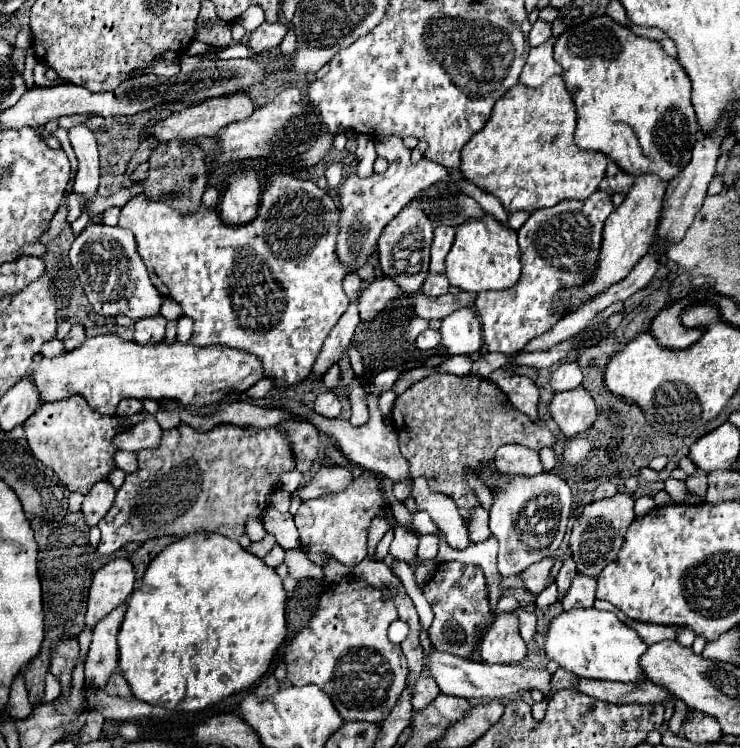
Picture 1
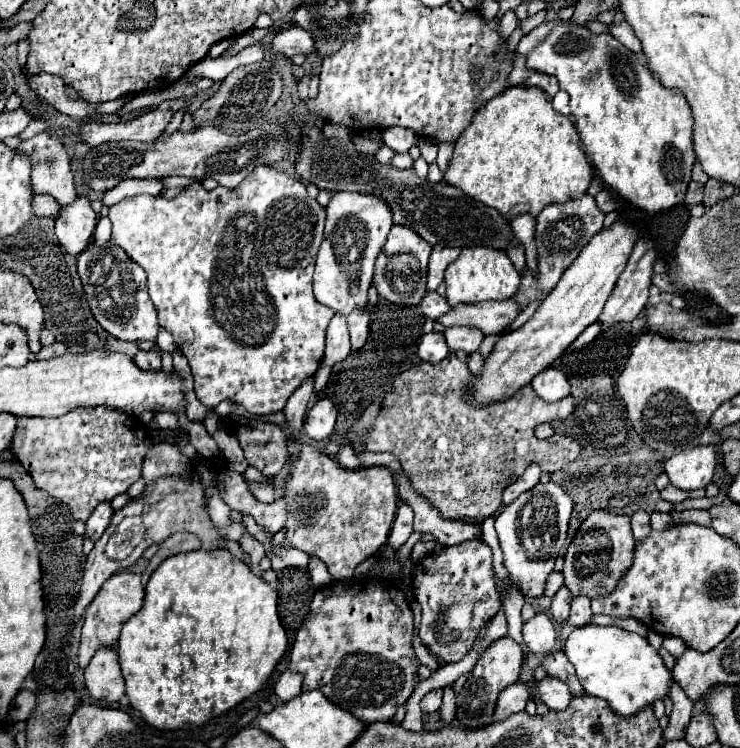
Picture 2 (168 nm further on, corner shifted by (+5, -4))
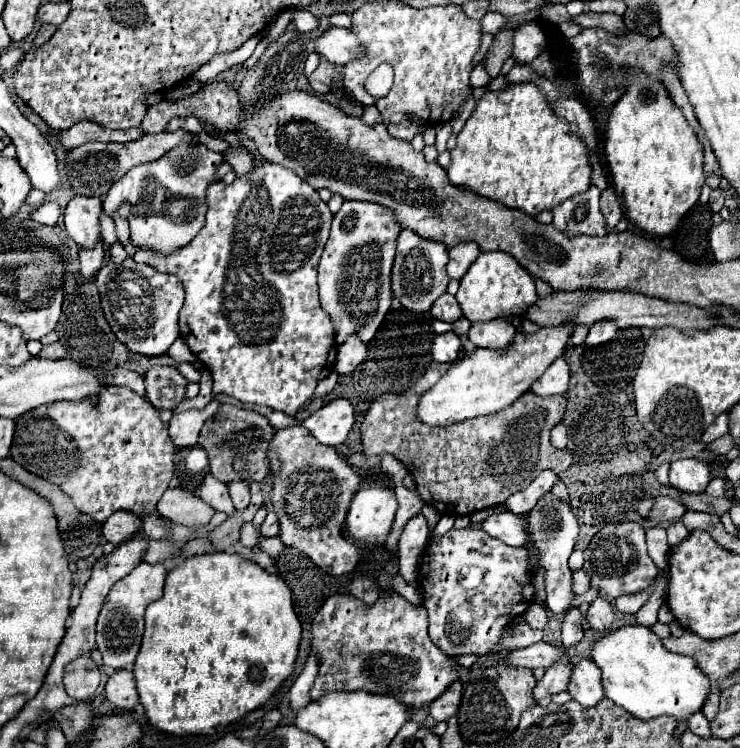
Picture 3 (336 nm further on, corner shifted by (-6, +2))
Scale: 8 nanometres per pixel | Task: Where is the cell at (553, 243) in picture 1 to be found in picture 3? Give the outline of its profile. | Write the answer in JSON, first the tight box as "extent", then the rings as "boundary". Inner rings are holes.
{"extent":[553,185,607,237],"boundary":[[[591,185],[589,191],[569,197],[567,201],[553,209],[553,225],[567,237],[607,235],[607,221],[603,219],[599,207],[599,195],[601,189]]]}

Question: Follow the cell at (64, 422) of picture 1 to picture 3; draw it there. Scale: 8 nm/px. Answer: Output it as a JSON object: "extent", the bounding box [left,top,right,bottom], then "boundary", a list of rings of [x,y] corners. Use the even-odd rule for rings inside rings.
{"extent":[11,387,175,523],"boundary":[[[103,387],[99,401],[57,401],[51,405],[27,411],[17,419],[17,431],[11,447],[11,457],[33,475],[39,475],[59,485],[75,503],[81,513],[91,515],[103,523],[111,513],[125,509],[135,515],[155,511],[155,505],[167,489],[175,467],[173,467],[175,445],[167,433],[167,423],[157,417],[157,411],[147,403],[145,397],[133,393],[127,387]]]}

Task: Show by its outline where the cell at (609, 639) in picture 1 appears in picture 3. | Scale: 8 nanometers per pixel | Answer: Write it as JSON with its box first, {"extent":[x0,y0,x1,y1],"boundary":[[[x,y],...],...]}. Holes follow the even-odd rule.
{"extent":[591,625,709,721],"boundary":[[[643,625],[619,627],[603,635],[591,645],[591,659],[603,673],[605,697],[643,721],[659,715],[683,719],[701,709],[709,693],[707,677],[699,671],[695,661],[667,651],[663,641]]]}

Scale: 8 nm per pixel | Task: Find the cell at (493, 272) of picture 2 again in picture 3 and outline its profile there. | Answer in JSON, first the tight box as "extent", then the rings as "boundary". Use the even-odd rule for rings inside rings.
{"extent":[457,251,535,321],"boundary":[[[483,251],[479,253],[479,259],[471,263],[467,275],[461,279],[461,287],[457,291],[457,301],[463,309],[463,315],[469,321],[489,321],[497,317],[511,317],[521,315],[531,303],[535,303],[535,281],[529,275],[527,269],[519,265],[519,261],[513,255],[507,255],[503,251]]]}

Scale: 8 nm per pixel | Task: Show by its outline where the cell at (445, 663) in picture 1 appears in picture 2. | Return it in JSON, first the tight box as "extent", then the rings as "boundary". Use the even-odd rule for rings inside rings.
{"extent":[538,677,574,711],"boundary":[[[546,677],[544,681],[540,681],[538,691],[540,691],[542,701],[544,701],[550,709],[554,709],[554,711],[566,709],[566,707],[570,705],[572,697],[574,697],[572,691],[570,691],[570,687],[568,687],[564,681],[554,679],[554,677]]]}

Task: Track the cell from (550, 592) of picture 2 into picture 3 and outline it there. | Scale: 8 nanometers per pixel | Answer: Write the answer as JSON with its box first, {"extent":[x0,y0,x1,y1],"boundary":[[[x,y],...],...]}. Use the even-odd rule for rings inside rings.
{"extent":[571,569,589,595],"boundary":[[[583,569],[573,571],[573,585],[571,585],[571,589],[573,589],[577,595],[581,595],[581,593],[587,591],[587,587],[589,587],[589,577],[585,575],[585,571],[583,571]]]}

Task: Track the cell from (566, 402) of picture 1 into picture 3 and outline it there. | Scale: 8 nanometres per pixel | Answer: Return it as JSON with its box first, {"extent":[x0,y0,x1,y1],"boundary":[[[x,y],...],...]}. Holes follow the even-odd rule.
{"extent":[361,363,573,515],"boundary":[[[431,363],[415,385],[403,393],[385,393],[377,397],[363,423],[361,443],[365,455],[395,455],[415,477],[421,499],[441,515],[467,515],[487,507],[503,505],[509,495],[527,487],[543,469],[565,471],[573,463],[573,453],[557,449],[549,441],[549,431],[565,413],[567,397],[539,397],[533,391],[523,393],[507,409],[465,419],[447,427],[431,427],[415,419],[419,395],[429,391],[453,363]]]}

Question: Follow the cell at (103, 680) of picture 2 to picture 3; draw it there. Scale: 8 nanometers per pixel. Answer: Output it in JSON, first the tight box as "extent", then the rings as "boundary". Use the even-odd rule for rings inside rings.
{"extent":[105,669,139,709],"boundary":[[[129,669],[111,673],[111,675],[109,675],[109,681],[107,681],[107,685],[105,685],[105,695],[107,695],[107,699],[109,699],[117,709],[133,709],[135,703],[139,701],[133,673],[131,673]]]}

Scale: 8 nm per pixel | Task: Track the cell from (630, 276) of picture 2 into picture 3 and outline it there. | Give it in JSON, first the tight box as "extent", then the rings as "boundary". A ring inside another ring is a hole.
{"extent":[587,319,617,347],"boundary":[[[601,319],[599,323],[593,323],[591,329],[589,329],[589,335],[587,335],[587,347],[595,347],[595,345],[601,345],[601,343],[607,343],[615,337],[617,333],[617,327],[615,327],[615,321],[613,319]]]}

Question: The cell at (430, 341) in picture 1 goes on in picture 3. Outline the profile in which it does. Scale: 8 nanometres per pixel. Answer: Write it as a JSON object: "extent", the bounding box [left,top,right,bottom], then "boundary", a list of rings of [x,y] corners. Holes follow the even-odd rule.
{"extent":[431,331,461,363],"boundary":[[[447,331],[447,333],[435,335],[433,345],[431,345],[433,361],[437,361],[437,363],[449,363],[449,361],[455,361],[455,359],[457,359],[459,347],[461,347],[461,341],[459,341],[459,335],[457,335],[457,333]]]}

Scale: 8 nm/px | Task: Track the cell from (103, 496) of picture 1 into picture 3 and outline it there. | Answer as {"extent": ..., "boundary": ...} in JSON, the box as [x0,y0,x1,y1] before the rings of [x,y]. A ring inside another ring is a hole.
{"extent":[103,511,141,545],"boundary":[[[117,511],[103,523],[103,535],[113,545],[119,545],[121,541],[129,539],[135,531],[141,529],[141,519],[137,515],[131,515],[131,511]]]}

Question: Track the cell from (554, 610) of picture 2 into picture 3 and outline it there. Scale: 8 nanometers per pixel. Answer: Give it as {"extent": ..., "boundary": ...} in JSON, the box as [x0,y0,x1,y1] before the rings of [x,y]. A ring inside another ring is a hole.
{"extent":[563,607,583,647],"boundary":[[[573,607],[563,617],[563,645],[571,647],[583,639],[583,627],[581,627],[581,611]]]}

